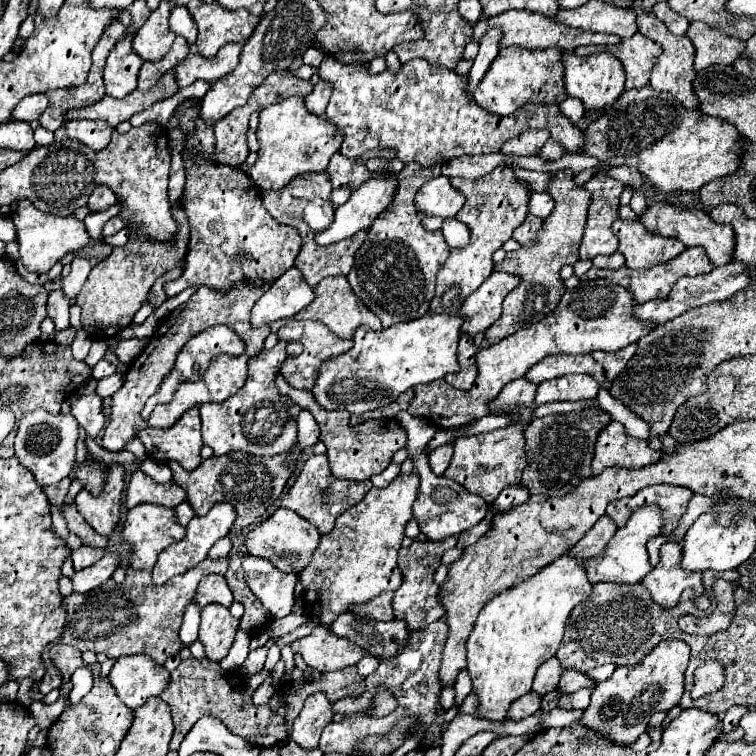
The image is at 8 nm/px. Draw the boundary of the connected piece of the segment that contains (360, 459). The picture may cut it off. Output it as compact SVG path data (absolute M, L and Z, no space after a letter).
M282 372L276 374L278 390L286 394L292 402L296 402L300 408L306 408L312 412L320 426L320 440L326 444L328 460L332 474L336 478L346 478L346 480L368 480L374 474L380 474L392 460L394 452L406 446L406 432L402 426L398 426L396 420L364 420L358 426L350 426L350 412L348 410L322 410L318 402L314 402L312 392L308 390L298 390L290 386L284 378Z

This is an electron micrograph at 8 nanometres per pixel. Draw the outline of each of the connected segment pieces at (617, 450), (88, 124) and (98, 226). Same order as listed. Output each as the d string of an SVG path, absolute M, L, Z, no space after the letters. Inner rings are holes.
M612 420L600 430L594 458L592 458L592 472L600 474L606 466L622 466L622 468L642 468L650 462L656 462L662 452L650 450L646 440L632 438L626 434L626 428Z
M72 120L72 122L64 122L54 132L54 136L56 136L56 140L74 138L74 140L84 142L92 150L102 150L108 146L112 130L114 128L110 128L102 120Z
M118 202L118 204L110 206L106 212L90 212L90 214L86 216L86 220L84 220L86 232L88 232L94 240L98 240L100 234L102 234L102 226L104 226L112 216L120 214L120 210L122 210L122 204Z

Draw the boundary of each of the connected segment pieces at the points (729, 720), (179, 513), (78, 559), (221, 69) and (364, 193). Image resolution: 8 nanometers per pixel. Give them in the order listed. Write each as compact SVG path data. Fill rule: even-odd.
M732 706L730 710L726 710L724 720L722 720L722 732L724 732L724 734L730 734L732 730L736 730L740 718L742 718L746 712L750 712L748 706Z
M187 501L180 503L178 508L174 508L174 512L176 512L176 522L182 526L186 526L190 518L194 517L194 511Z
M80 546L78 550L72 552L74 570L80 570L80 568L86 568L86 566L96 564L104 554L106 554L106 552L104 552L104 550L98 550L96 546Z
M226 44L214 58L204 58L202 54L186 56L172 72L178 88L186 88L196 80L216 82L218 78L232 72L238 64L240 50L244 44Z
M394 176L372 178L352 192L350 200L336 208L334 222L316 234L320 246L330 246L334 242L352 238L360 230L368 230L376 216L392 202L396 190Z

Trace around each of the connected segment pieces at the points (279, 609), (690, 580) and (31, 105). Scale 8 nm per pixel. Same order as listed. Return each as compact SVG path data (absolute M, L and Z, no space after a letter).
M246 556L242 562L244 578L258 600L270 610L274 618L284 618L294 606L294 586L298 576L294 572L282 572L266 558Z
M668 542L660 548L658 564L642 578L642 586L650 592L654 602L662 608L674 608L680 600L684 588L696 590L696 606L708 610L710 600L702 594L702 574L688 572L680 568L682 546L678 542Z
M32 94L32 96L26 96L12 112L12 118L14 120L26 120L26 122L32 122L32 120L38 120L40 114L46 110L48 106L48 98L44 94Z

